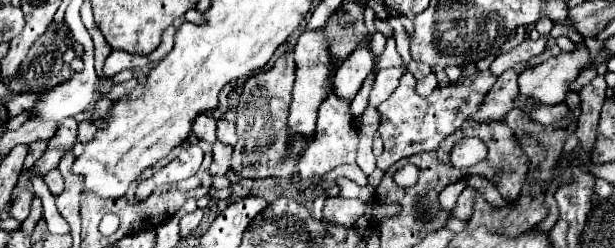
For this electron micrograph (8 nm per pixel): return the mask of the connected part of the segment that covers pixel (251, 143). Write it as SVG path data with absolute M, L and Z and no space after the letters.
M286 51L268 71L260 75L252 75L242 85L242 95L238 103L238 145L234 145L232 153L232 171L240 177L260 179L260 177L290 177L294 173L294 165L298 155L312 141L312 135L290 135L288 129L288 105L292 97L296 63L292 51Z

